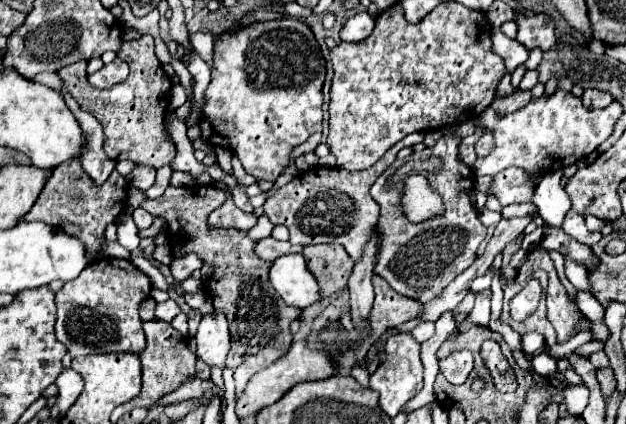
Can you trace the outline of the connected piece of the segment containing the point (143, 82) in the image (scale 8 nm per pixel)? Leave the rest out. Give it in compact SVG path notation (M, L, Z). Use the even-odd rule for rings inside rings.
M142 35L140 39L124 41L118 57L128 61L130 75L124 83L108 91L92 89L92 85L88 85L84 61L76 61L74 65L60 69L58 75L64 79L68 93L78 101L78 105L102 123L104 151L112 161L130 159L154 169L168 165L176 155L174 145L168 145L168 141L164 141L164 109L168 109L170 105L172 81L170 77L166 77L162 63L154 53L154 37Z

